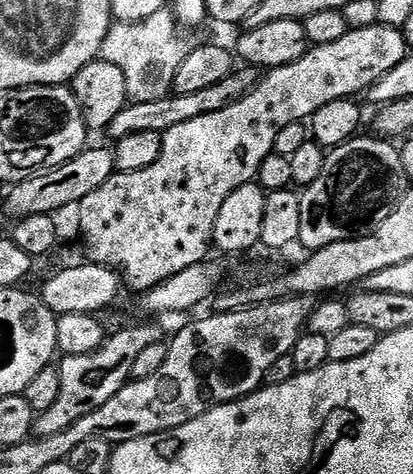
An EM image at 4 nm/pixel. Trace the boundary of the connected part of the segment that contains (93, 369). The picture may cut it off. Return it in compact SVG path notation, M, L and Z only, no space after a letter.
M140 321L137 327L124 327L121 331L116 331L107 336L104 344L94 353L84 353L82 355L66 355L59 360L60 376L62 377L62 386L58 392L58 401L50 405L43 413L37 414L36 426L34 428L37 436L53 435L62 433L74 421L86 417L86 413L94 413L114 393L118 393L132 379L132 370L134 369L134 360L142 354L150 345L161 342L162 335L155 327L155 322Z

